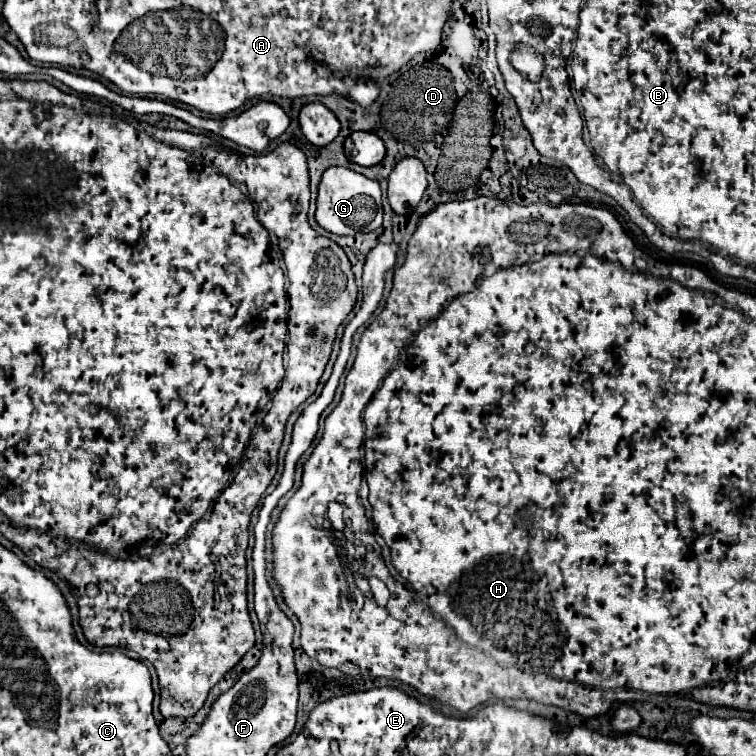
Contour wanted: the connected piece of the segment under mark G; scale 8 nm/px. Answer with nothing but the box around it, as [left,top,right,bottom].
[315,168,383,234]

